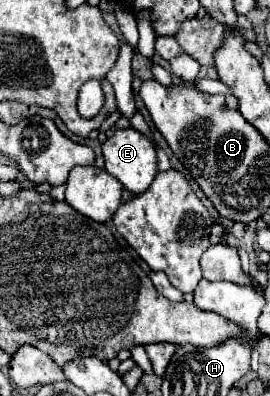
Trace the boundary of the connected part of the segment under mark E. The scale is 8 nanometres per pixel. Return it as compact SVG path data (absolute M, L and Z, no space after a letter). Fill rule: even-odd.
M134 128L116 130L110 138L106 138L102 144L102 154L106 160L106 172L112 174L114 178L118 178L122 182L122 186L126 190L130 190L132 194L142 194L152 184L152 180L158 172L156 150L154 150L152 140Z

